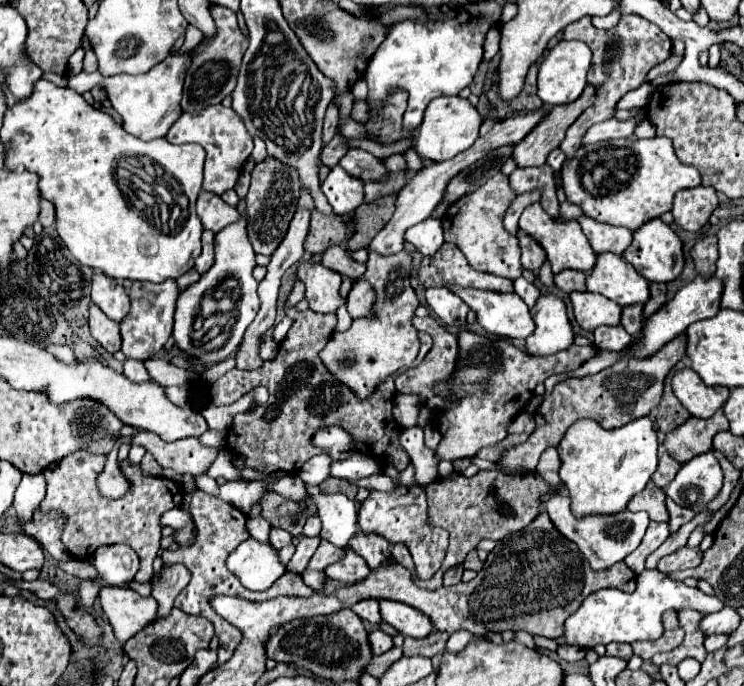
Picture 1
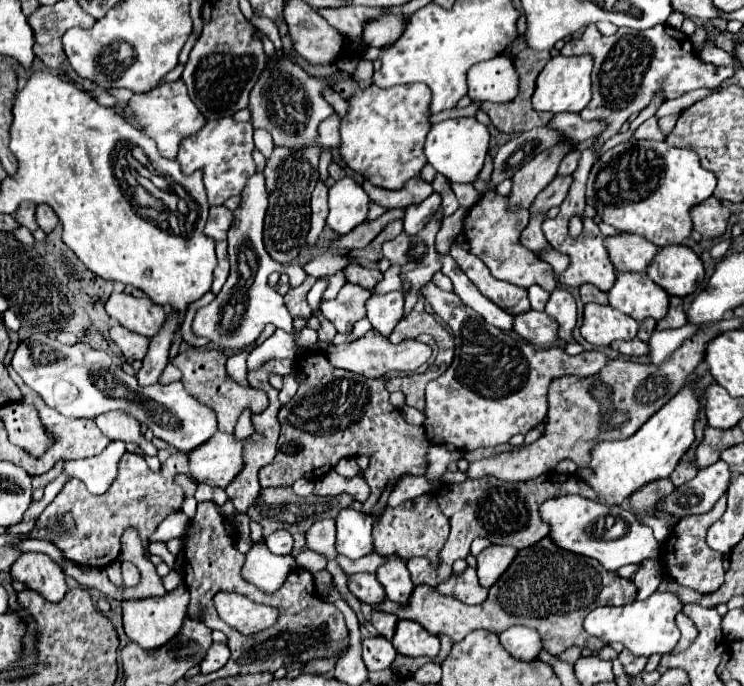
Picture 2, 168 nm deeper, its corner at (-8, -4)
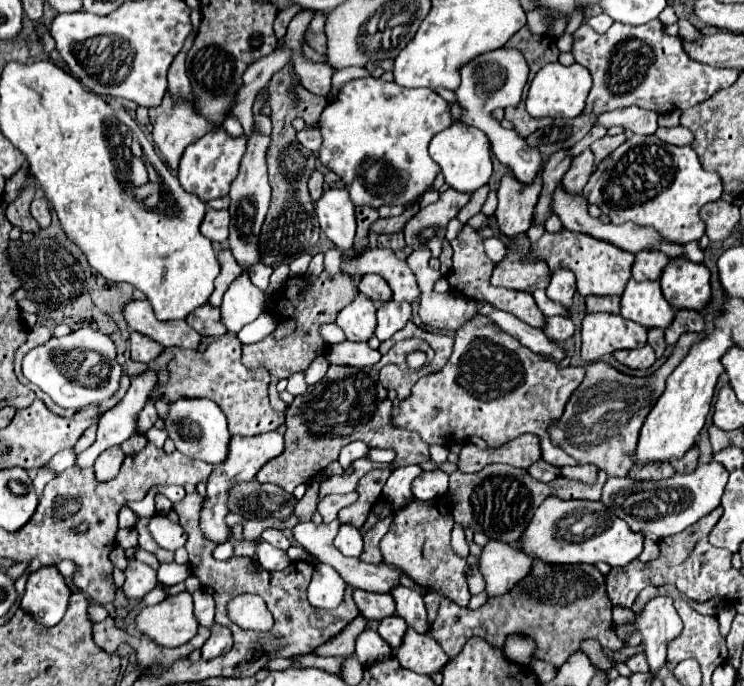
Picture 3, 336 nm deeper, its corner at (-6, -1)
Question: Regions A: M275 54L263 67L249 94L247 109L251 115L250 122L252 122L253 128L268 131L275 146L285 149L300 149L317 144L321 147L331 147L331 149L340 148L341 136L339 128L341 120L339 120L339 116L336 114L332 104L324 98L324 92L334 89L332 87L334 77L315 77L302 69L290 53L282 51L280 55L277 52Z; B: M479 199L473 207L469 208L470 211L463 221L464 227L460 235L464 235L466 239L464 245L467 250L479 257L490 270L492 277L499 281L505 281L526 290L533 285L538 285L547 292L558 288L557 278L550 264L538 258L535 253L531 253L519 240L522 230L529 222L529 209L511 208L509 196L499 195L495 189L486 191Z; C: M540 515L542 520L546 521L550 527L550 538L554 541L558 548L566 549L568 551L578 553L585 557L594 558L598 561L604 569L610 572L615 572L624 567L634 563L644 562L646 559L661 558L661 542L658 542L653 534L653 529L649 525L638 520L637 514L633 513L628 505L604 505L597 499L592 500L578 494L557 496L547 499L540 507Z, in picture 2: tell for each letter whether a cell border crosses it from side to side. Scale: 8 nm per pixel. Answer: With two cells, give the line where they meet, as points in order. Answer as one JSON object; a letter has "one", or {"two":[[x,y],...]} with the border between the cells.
{"A":{"two":[[335,114],[328,117],[317,128],[319,133],[316,140],[317,143]]},"B":"one","C":"one"}

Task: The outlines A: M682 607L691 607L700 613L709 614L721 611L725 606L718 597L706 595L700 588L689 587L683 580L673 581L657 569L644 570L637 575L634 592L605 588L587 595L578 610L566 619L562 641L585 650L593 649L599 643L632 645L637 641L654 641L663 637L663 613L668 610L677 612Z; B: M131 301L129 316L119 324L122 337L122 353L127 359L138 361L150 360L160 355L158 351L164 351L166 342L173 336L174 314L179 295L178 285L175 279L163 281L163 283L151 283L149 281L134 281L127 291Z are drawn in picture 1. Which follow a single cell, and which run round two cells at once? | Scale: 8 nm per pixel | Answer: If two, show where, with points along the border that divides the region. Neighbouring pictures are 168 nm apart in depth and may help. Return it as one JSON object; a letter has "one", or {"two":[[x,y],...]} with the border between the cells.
{"A":"one","B":"one"}

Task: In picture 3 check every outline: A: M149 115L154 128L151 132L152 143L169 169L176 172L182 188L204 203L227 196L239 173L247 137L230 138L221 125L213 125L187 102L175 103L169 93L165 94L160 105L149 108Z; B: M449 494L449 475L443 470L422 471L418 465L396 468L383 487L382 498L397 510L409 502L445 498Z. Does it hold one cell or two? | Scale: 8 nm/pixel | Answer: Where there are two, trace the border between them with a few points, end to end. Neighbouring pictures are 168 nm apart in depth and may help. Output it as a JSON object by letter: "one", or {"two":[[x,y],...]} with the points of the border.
{"A":{"two":[[217,125],[185,148],[176,171]]},"B":{"two":[[423,471],[411,482],[410,489],[413,498]]}}

